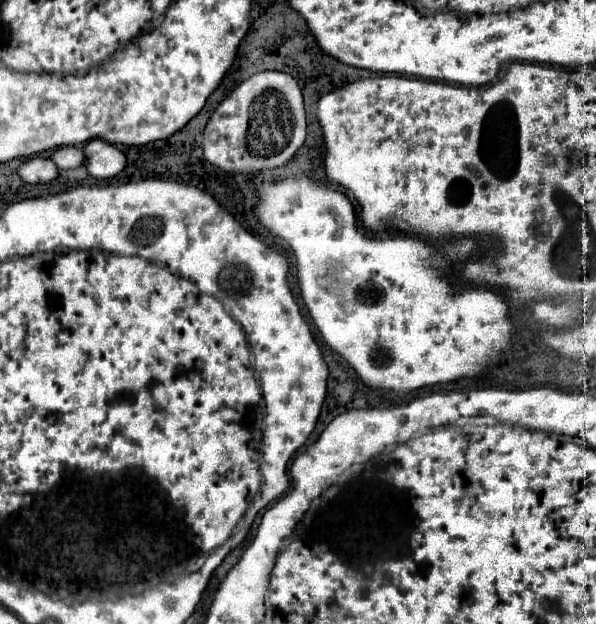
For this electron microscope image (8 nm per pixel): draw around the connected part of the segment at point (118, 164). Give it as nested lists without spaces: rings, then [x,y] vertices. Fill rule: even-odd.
[[[94,139],[84,147],[86,155],[86,169],[96,179],[108,179],[116,177],[126,167],[126,157],[122,151],[118,151],[114,145]]]

